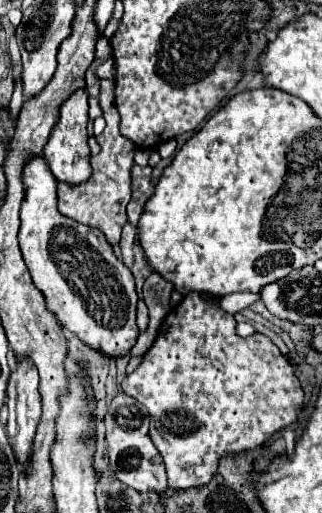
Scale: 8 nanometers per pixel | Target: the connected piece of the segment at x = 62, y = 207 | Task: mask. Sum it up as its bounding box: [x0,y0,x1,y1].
[59,79,137,245]

